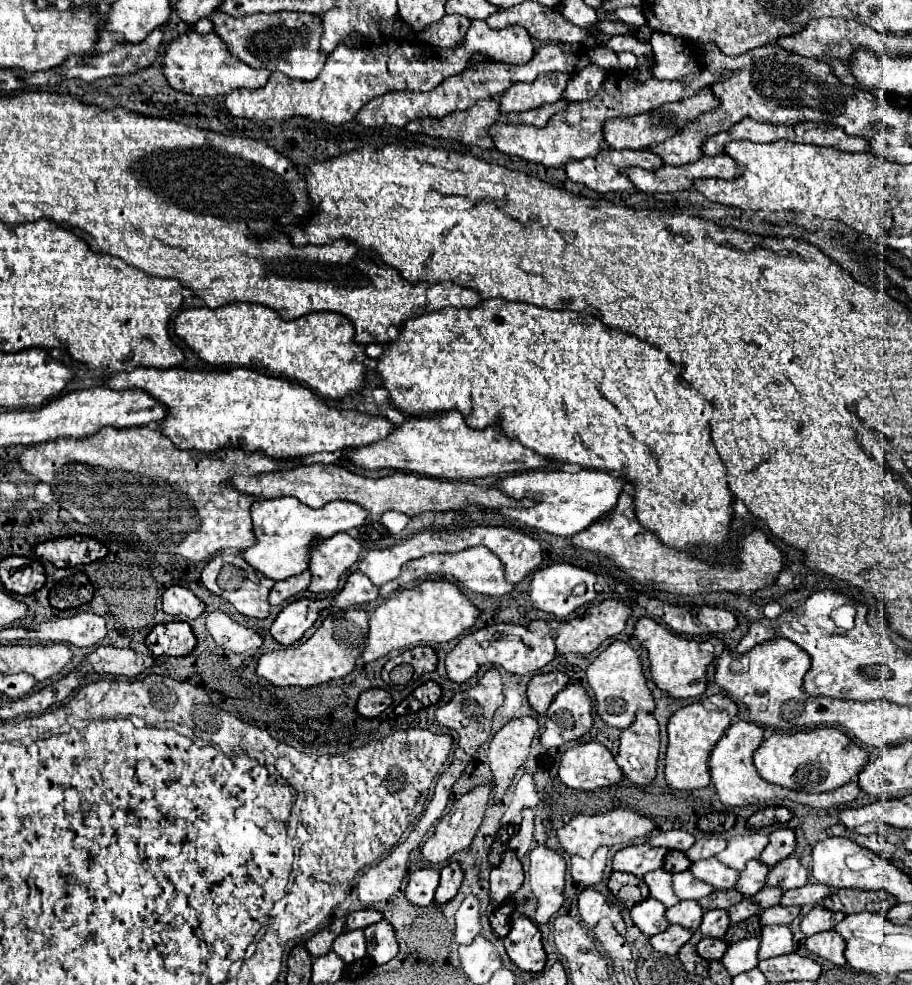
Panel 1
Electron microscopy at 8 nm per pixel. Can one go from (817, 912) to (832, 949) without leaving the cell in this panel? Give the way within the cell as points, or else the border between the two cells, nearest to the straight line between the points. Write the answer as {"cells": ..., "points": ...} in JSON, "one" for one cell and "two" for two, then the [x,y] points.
{"cells":"two","points":[[806,938],[809,938],[809,936],[814,936],[819,932],[826,932],[827,930],[833,929]]}

